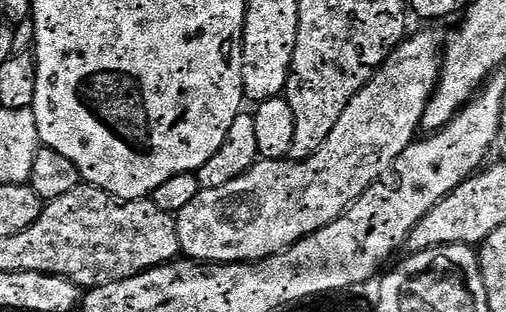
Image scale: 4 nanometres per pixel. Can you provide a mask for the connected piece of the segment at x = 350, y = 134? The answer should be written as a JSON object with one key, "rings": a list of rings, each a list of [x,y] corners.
{"rings":[[[433,31],[410,34],[400,47],[390,53],[387,62],[374,73],[372,81],[355,93],[351,105],[343,109],[339,125],[331,129],[331,137],[327,137],[319,153],[300,161],[261,159],[246,175],[235,177],[231,185],[198,193],[191,205],[186,205],[175,215],[181,255],[186,260],[199,263],[255,263],[278,255],[339,218],[370,185],[388,172],[399,153],[414,142],[429,98],[441,78],[442,58],[442,36]]]}

